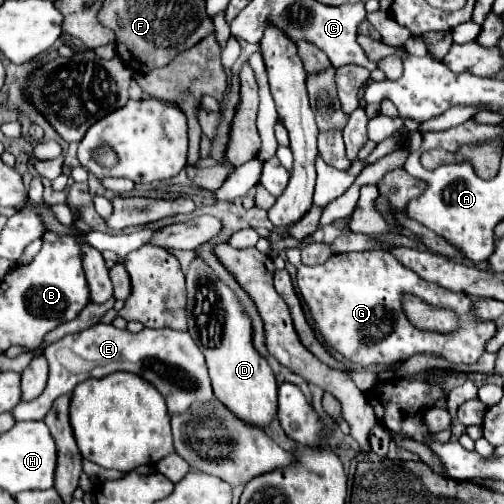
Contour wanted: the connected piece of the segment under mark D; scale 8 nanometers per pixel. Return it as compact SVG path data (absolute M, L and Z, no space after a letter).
M195 257L189 263L189 269L185 273L185 283L187 283L189 333L193 341L197 343L197 347L201 349L201 353L205 355L215 397L221 399L221 403L225 403L235 415L241 415L243 419L247 419L247 423L253 423L257 427L267 427L277 417L277 379L269 363L253 347L251 319L245 313L239 297L213 273L213 269L201 257Z

